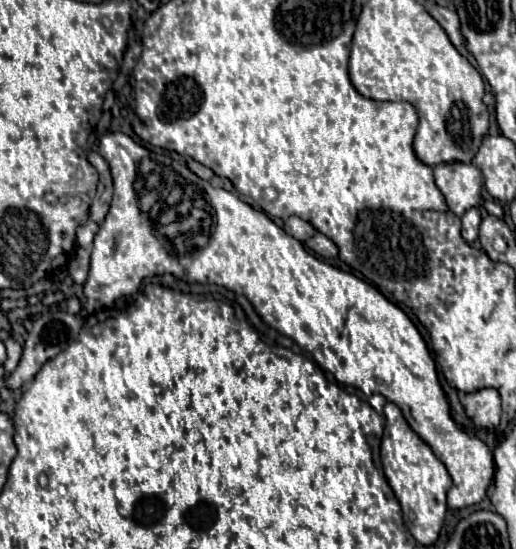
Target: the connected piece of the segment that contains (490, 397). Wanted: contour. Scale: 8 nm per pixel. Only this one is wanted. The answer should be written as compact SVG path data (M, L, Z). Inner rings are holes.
M480 389L460 397L466 415L476 427L492 429L500 423L500 395L496 389Z

